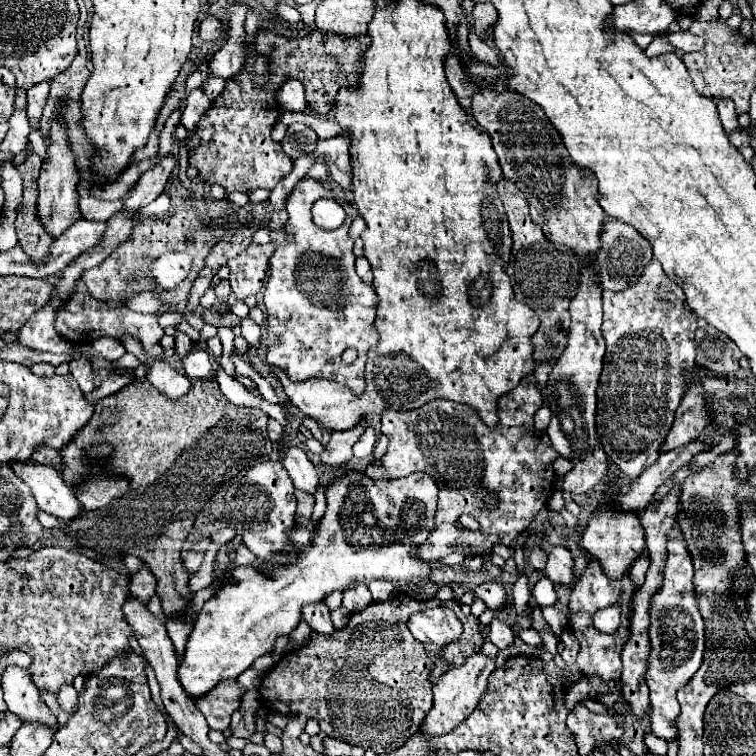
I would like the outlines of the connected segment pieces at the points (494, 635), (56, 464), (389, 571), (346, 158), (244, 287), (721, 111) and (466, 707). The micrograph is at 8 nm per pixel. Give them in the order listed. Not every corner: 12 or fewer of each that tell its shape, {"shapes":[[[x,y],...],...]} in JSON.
{"shapes":[[[490,622],[488,640],[498,648],[514,642],[514,632],[506,622]],[[36,450],[32,460],[62,470],[60,450]],[[348,470],[290,564],[236,566],[178,680],[238,678],[324,602],[434,572],[438,482]],[[318,138],[316,152],[344,190],[352,188],[348,138]],[[272,244],[248,246],[228,260],[238,300],[266,282]],[[730,100],[718,102],[718,118],[730,134],[738,114]],[[472,654],[442,674],[424,738],[450,734],[478,706],[494,660]]]}

